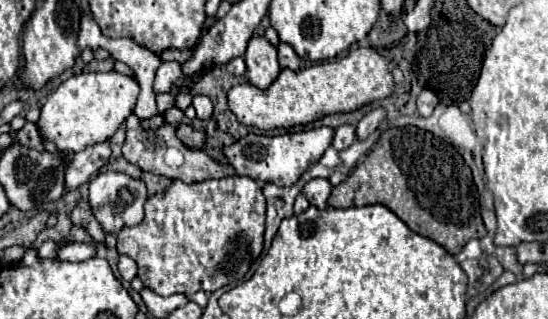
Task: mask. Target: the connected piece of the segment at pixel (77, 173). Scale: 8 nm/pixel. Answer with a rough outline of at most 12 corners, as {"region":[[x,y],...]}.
{"region":[[111,142],[87,146],[73,156],[67,190],[89,182],[111,158]]}

